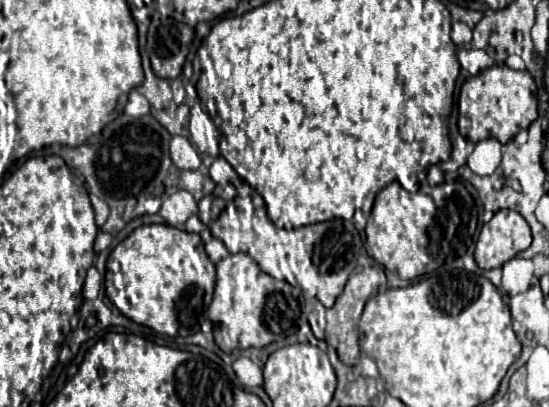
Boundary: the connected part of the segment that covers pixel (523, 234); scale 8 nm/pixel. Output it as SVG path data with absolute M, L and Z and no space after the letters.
M502 209L482 227L474 259L480 269L502 267L506 261L528 249L532 243L532 231L526 219L516 211Z

